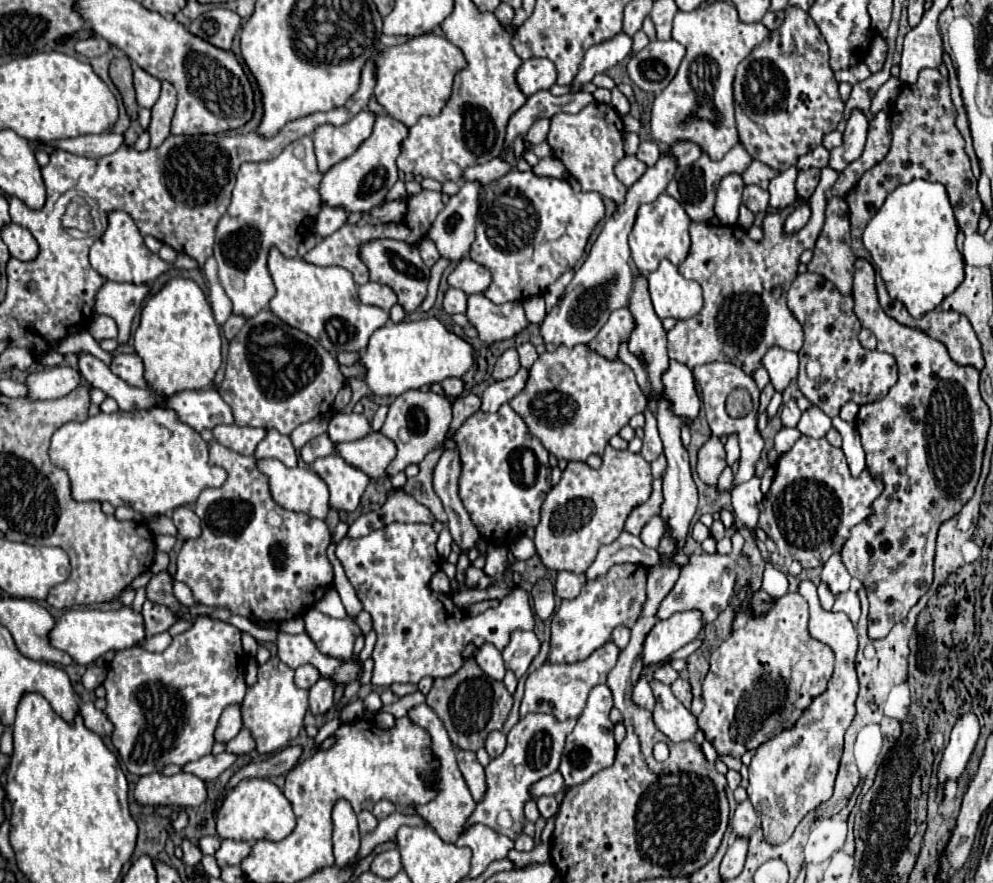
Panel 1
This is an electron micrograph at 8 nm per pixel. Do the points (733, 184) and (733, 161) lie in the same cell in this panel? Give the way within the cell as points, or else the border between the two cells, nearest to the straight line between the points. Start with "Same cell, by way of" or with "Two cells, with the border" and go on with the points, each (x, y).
Two cells, with the border (714, 214), (716, 194), (719, 190), (719, 185), (721, 184), (721, 181), (725, 177), (727, 177), (727, 175), (737, 174), (742, 176)

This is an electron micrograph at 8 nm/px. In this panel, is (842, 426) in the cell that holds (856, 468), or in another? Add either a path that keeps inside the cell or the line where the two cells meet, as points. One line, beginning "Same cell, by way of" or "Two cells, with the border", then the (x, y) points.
Same cell, by way of (849, 447)

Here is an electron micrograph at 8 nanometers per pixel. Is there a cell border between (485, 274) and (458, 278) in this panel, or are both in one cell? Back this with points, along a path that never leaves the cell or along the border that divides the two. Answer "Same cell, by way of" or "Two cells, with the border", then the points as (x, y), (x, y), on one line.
Same cell, by way of (471, 273)

